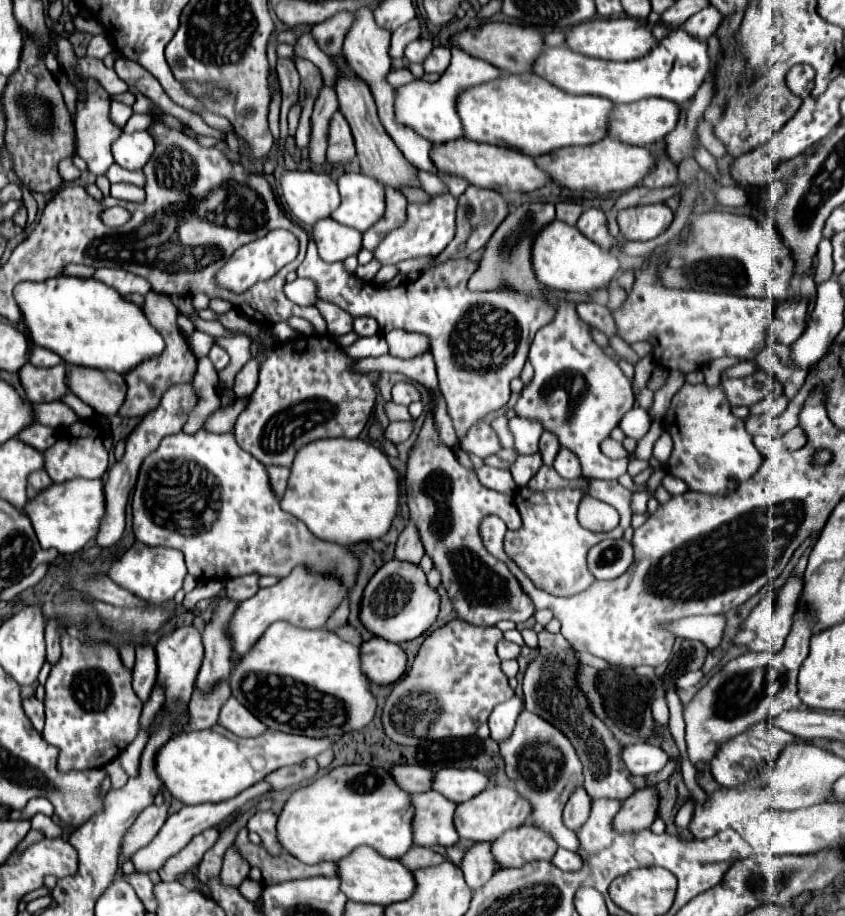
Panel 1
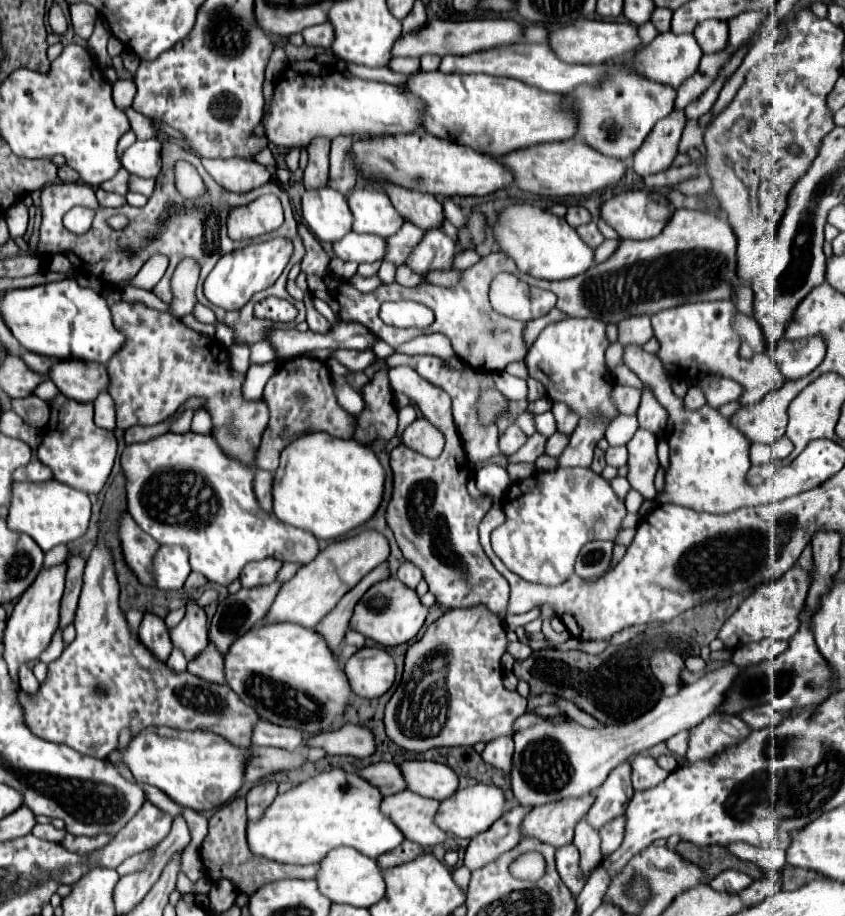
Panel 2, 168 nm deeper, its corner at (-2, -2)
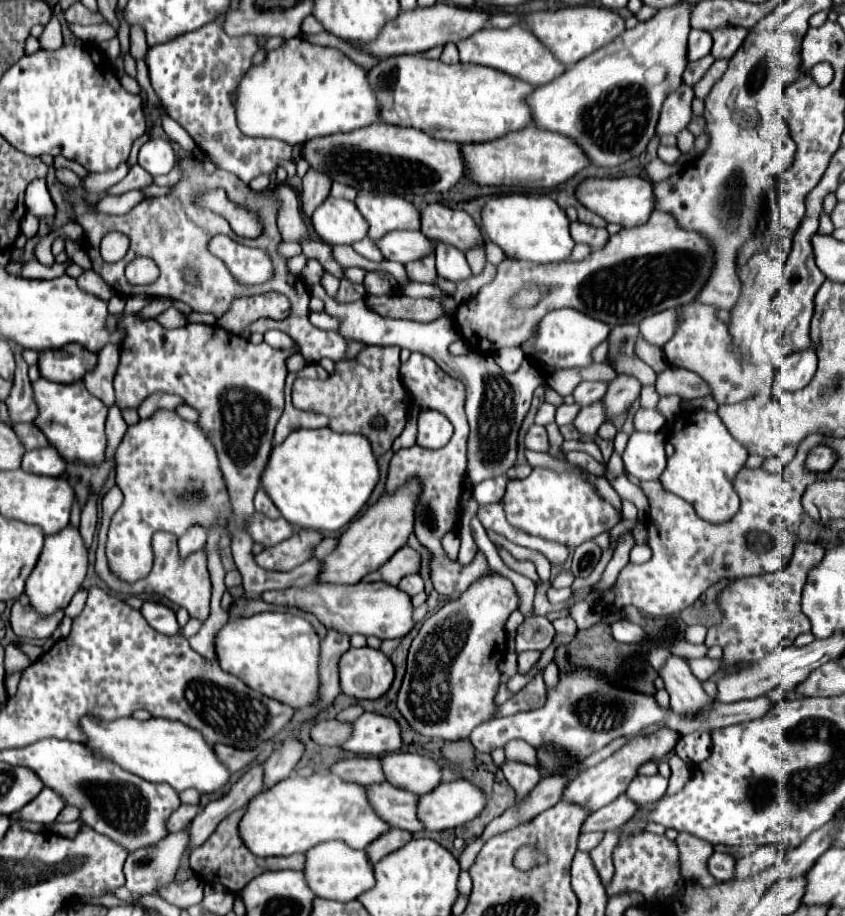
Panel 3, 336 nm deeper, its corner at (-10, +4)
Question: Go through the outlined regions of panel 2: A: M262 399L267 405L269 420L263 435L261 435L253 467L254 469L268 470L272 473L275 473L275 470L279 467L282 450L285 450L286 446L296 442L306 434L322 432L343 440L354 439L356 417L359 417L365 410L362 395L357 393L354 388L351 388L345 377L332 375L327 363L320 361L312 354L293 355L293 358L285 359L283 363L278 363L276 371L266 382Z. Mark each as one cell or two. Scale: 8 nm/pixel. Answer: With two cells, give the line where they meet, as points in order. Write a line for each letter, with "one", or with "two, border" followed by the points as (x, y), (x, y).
A: two, border (332, 375), (333, 391), (338, 403), (355, 417)

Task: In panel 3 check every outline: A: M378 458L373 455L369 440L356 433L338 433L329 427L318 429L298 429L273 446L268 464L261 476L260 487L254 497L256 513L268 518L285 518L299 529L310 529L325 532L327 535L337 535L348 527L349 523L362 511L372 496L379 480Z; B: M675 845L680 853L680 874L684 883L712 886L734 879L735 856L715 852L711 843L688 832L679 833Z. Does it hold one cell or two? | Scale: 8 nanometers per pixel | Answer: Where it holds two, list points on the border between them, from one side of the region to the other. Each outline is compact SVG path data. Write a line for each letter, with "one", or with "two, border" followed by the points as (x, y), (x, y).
A: two, border (259, 487), (267, 494), (281, 516)
B: two, border (714, 851), (707, 858), (705, 865), (707, 870), (720, 882)

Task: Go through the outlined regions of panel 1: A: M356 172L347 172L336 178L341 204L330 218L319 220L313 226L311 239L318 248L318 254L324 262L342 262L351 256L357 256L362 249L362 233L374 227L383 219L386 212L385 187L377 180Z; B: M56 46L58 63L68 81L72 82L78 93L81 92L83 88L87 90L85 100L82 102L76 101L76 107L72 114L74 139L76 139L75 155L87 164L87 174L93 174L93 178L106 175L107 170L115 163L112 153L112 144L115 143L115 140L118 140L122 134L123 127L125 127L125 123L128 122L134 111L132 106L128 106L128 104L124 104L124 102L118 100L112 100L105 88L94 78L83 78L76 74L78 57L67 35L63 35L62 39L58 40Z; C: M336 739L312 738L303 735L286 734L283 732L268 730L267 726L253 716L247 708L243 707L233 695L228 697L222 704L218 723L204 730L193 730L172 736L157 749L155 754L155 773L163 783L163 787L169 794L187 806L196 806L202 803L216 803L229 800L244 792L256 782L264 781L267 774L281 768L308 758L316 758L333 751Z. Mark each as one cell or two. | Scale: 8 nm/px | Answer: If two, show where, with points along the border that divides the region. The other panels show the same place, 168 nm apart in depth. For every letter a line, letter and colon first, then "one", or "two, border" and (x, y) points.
A: two, border (330, 217), (343, 225), (354, 227), (361, 233)
B: two, border (112, 100), (109, 106), (109, 117), (122, 128)
C: two, border (218, 722), (226, 729), (242, 737), (256, 737), (268, 731)

